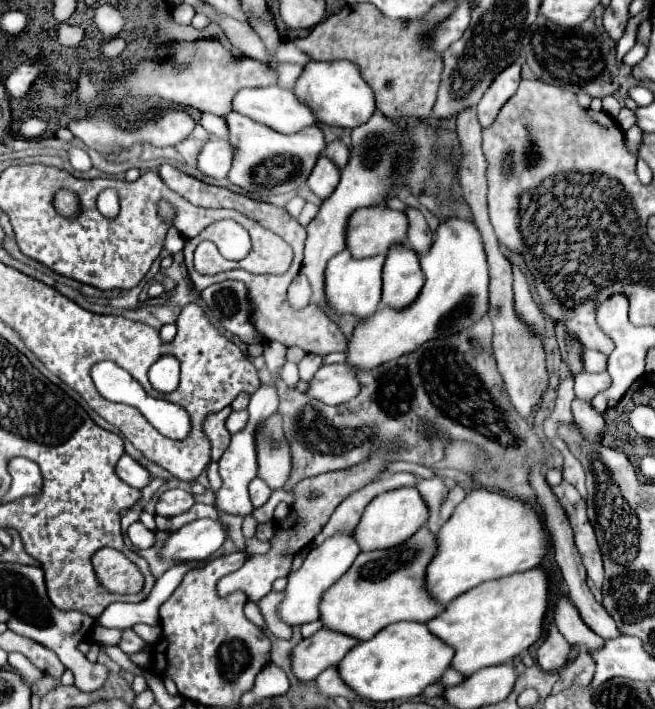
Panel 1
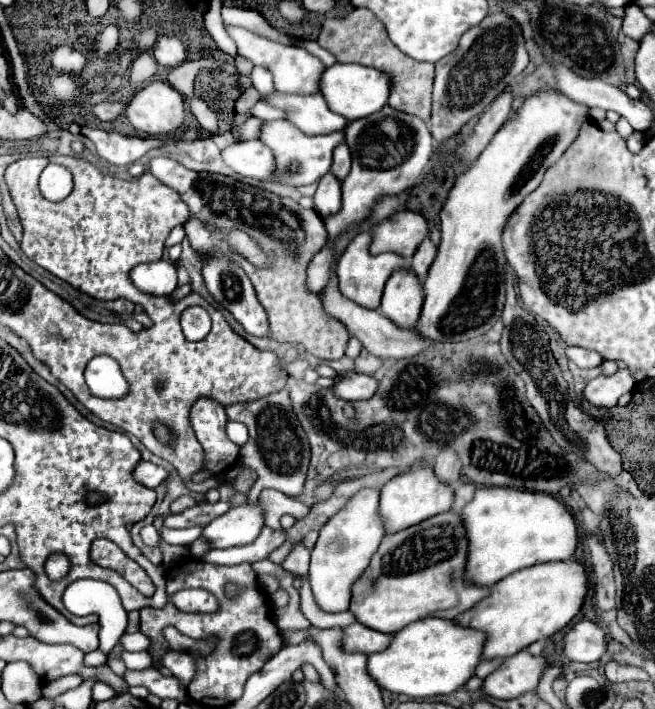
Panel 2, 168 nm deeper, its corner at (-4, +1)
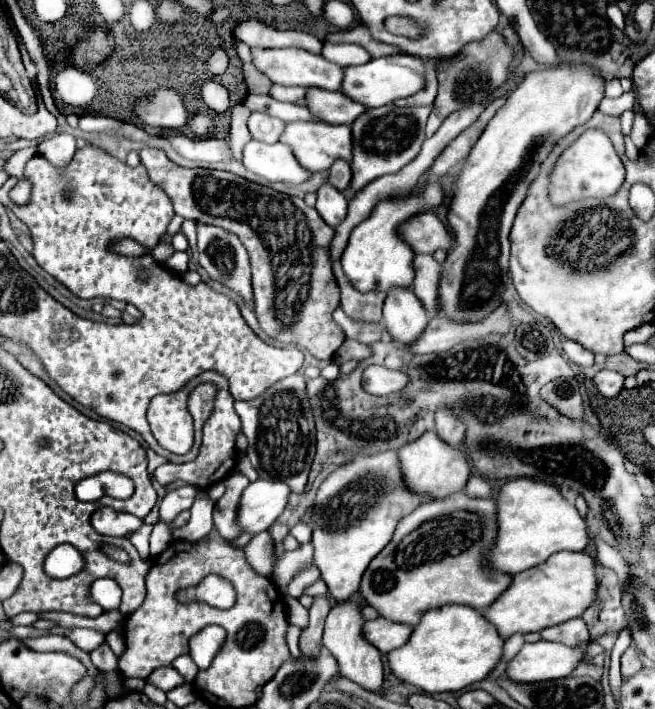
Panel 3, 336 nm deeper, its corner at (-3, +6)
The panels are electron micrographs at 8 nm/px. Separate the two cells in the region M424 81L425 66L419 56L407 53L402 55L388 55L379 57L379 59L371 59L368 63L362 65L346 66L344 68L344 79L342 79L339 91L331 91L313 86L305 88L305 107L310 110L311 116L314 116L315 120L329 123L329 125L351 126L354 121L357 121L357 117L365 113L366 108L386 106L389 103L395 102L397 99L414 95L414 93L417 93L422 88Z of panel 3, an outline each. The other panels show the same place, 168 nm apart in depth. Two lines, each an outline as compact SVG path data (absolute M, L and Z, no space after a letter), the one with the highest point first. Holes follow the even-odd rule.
M405 53L371 59L362 65L346 66L339 91L367 108L377 108L389 105L397 99L414 95L422 88L424 81L425 66L423 60L419 56Z
M320 87L305 88L305 107L307 107L311 116L315 117L315 120L319 120L329 125L348 125L351 126L354 121L357 121L357 117L365 113L365 105L357 103L352 99L346 97L345 94L340 91L331 91Z

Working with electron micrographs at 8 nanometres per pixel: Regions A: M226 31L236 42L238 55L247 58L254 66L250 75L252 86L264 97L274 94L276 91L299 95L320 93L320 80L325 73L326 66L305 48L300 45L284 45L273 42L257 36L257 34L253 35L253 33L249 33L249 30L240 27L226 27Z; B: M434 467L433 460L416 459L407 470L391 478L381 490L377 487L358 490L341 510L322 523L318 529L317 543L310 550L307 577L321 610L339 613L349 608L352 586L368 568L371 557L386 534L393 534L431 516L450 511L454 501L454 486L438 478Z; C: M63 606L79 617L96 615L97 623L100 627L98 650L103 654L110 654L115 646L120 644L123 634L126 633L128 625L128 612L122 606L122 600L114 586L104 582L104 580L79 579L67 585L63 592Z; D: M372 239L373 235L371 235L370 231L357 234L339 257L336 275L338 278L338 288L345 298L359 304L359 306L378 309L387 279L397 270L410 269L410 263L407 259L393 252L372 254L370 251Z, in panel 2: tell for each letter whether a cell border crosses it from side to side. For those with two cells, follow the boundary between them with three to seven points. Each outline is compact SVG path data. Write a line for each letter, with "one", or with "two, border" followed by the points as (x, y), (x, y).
A: two, border (254, 67), (261, 66), (267, 71), (272, 77), (276, 90)
B: two, border (380, 490), (378, 512), (386, 533)
C: one
D: one

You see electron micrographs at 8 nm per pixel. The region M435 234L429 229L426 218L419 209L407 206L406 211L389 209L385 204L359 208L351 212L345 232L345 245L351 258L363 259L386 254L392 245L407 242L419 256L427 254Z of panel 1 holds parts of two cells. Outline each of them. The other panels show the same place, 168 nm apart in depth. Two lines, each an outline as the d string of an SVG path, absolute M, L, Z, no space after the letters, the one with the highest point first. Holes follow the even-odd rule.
M385 204L359 208L351 212L345 232L345 245L351 258L363 259L386 254L392 245L406 242L408 219L405 212L389 209Z
M407 206L405 215L408 219L408 231L406 242L419 256L427 254L431 247L435 234L429 229L426 218L419 209Z

